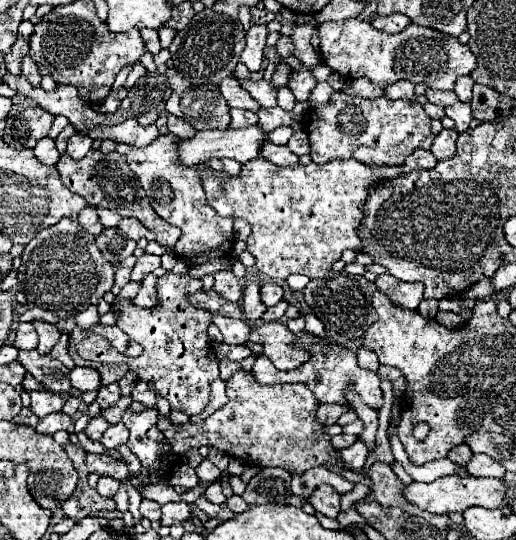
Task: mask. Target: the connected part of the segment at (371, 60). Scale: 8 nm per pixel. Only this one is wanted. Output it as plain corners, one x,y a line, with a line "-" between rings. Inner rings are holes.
348,18
320,24
318,34
320,56
328,68
344,78
366,76
382,88
396,80
410,80
436,90
452,90
456,78
470,74
476,66
476,56
458,38
418,24
408,24
400,34
388,34
372,28
370,20

